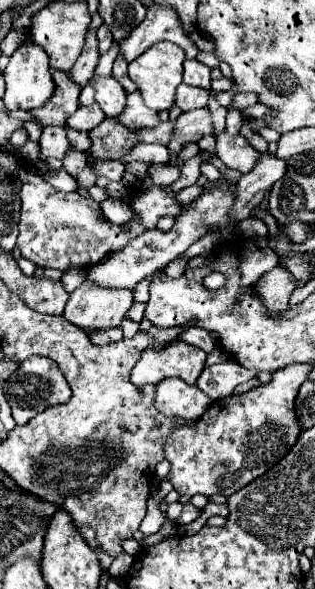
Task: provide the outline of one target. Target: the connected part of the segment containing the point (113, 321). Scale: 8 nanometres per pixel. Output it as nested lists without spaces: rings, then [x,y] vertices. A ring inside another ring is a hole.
[[[85,279],[69,297],[63,317],[79,329],[119,327],[133,305],[133,289],[99,287]]]

